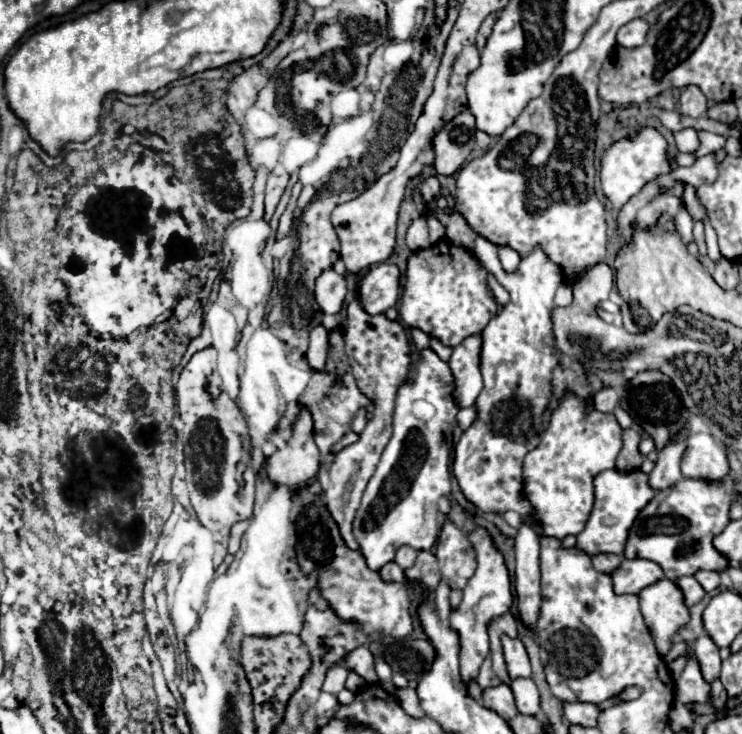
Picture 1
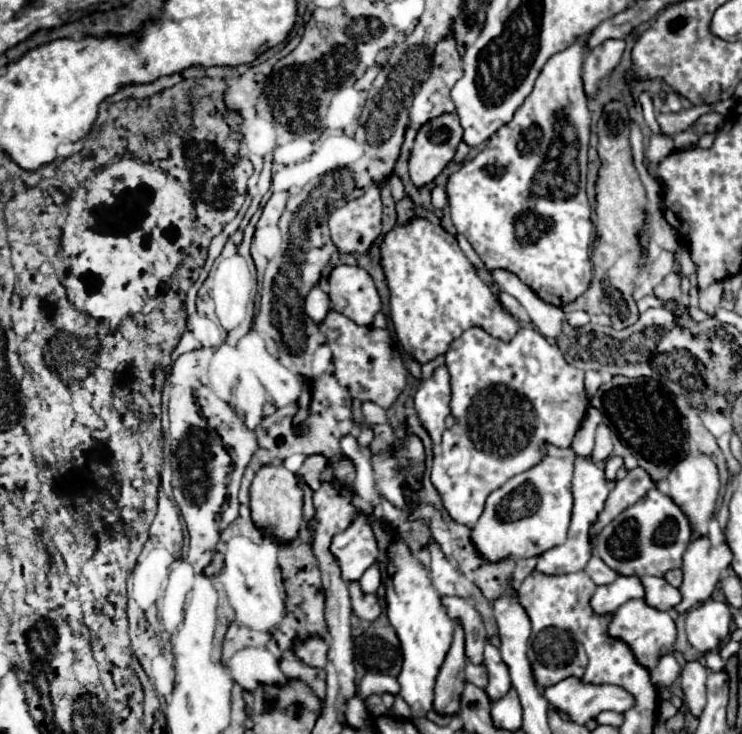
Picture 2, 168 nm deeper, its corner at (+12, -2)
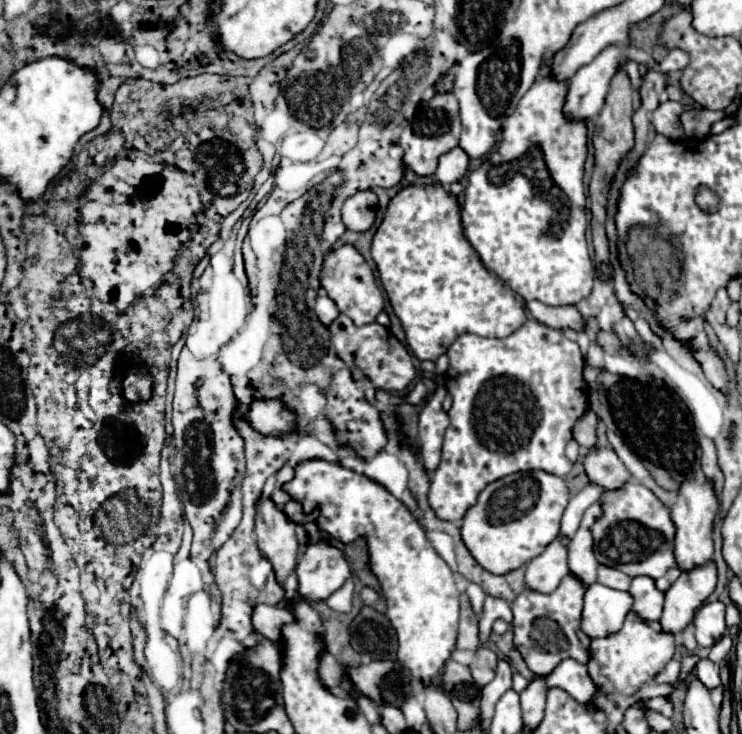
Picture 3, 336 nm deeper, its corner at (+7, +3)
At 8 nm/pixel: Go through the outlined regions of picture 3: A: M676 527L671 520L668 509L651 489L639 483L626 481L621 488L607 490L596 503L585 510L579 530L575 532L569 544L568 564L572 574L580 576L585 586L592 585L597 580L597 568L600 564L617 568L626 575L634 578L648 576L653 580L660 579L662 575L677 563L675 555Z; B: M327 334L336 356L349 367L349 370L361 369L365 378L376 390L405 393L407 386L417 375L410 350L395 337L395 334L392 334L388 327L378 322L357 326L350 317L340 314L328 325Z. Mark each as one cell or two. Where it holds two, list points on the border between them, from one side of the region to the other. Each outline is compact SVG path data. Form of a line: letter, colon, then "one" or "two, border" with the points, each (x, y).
A: two, border (602, 499), (602, 514), (591, 527), (595, 558), (600, 563)
B: one

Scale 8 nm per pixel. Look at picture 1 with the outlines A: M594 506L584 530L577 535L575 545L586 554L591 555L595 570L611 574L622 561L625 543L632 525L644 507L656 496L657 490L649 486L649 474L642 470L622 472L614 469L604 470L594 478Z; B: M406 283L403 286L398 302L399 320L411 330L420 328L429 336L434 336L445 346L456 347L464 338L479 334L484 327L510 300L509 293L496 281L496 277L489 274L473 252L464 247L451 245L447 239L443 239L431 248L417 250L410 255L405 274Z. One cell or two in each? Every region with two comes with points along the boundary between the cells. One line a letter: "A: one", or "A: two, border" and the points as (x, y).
A: two, border (591, 555), (600, 552), (622, 555)
B: two, border (488, 272), (486, 275), (487, 286), (492, 297), (500, 306)

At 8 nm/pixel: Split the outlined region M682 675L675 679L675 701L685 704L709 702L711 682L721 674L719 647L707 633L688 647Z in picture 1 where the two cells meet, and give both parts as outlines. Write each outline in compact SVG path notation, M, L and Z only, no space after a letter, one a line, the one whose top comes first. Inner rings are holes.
M707 633L694 640L688 649L689 652L695 654L697 661L700 662L706 681L713 682L715 678L719 678L723 661L720 659L719 647Z
M694 653L685 656L682 675L675 679L675 701L685 704L709 702L711 682L705 680Z

